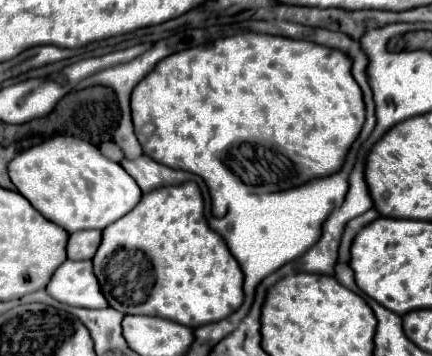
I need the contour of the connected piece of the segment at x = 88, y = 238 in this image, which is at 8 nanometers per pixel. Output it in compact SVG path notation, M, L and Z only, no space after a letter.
M80 230L70 234L68 240L68 258L70 260L90 260L102 240L100 230Z

